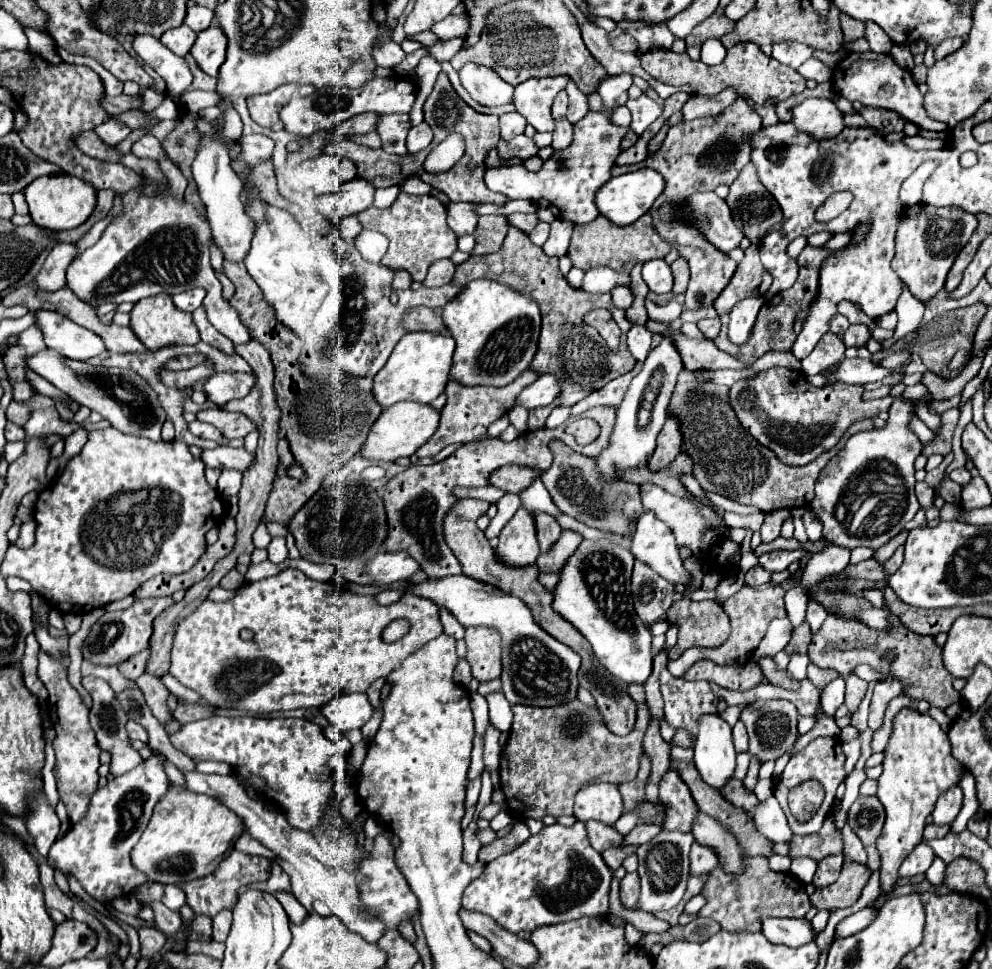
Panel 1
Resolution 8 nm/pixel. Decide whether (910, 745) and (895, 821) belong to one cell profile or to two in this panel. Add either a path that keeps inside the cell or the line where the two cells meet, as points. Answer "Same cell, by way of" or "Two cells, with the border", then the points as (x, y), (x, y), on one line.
Same cell, by way of (898, 795)

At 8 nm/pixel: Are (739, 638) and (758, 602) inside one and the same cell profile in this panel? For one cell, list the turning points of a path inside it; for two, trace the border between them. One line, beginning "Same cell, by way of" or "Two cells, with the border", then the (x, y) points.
Same cell, by way of (751, 627)

